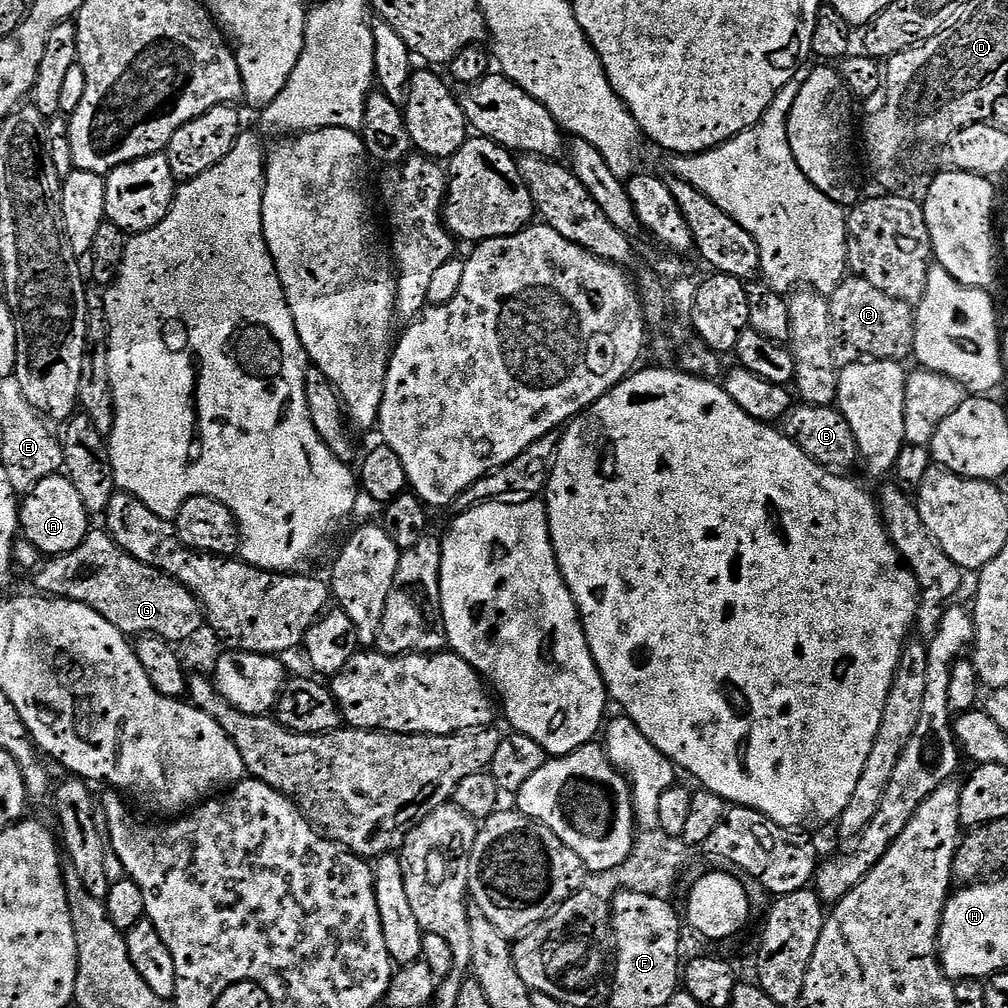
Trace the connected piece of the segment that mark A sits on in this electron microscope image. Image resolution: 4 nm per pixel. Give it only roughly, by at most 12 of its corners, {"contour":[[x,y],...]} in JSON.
{"contour":[[63,474],[23,497],[19,531],[45,557],[90,531],[90,514]]}

